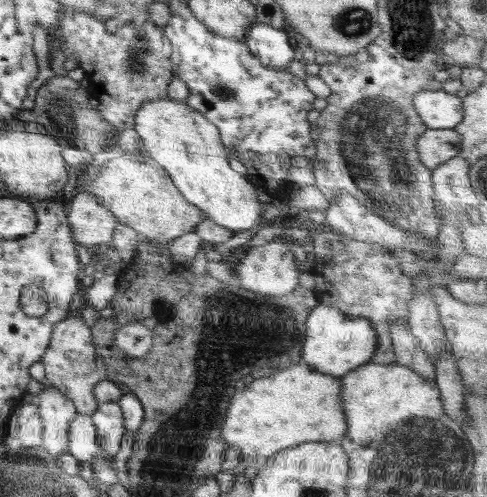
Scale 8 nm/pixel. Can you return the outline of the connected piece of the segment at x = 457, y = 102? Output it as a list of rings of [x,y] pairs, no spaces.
[[[424,90],[412,98],[415,112],[428,129],[453,129],[463,119],[462,99],[442,90]]]

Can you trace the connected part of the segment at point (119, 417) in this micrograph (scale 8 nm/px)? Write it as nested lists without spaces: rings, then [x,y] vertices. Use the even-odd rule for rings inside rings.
[[[118,401],[100,403],[94,414],[92,422],[98,431],[98,444],[104,449],[104,460],[112,463],[121,446],[124,426],[123,412]]]

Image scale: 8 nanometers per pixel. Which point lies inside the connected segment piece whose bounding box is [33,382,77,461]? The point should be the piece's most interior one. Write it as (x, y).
(56, 412)

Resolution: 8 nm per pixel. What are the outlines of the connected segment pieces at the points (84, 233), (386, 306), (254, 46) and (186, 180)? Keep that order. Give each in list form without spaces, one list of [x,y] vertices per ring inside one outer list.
[[[84,192],[78,193],[74,196],[74,199],[69,202],[67,209],[67,220],[69,221],[72,238],[76,245],[86,246],[90,249],[96,245],[105,248],[107,242],[112,240],[118,220],[106,206],[102,206],[102,204],[98,202],[98,198],[94,198],[92,194]]]
[[[311,226],[309,231],[314,244],[309,267],[316,282],[313,290],[316,301],[336,307],[347,316],[367,318],[378,336],[374,356],[369,362],[396,362],[390,341],[390,326],[394,322],[408,323],[409,303],[413,300],[415,280],[404,274],[398,260],[388,251],[390,247],[382,243],[346,238],[330,226]]]
[[[257,22],[247,33],[244,43],[266,68],[282,70],[296,58],[295,48],[291,47],[287,35],[288,29],[279,30]]]
[[[170,98],[144,102],[135,116],[134,130],[140,135],[144,151],[150,152],[150,157],[156,160],[171,176],[176,188],[184,198],[197,206],[208,219],[224,226],[235,235],[242,230],[250,230],[264,224],[264,212],[267,204],[258,201],[256,185],[248,176],[242,176],[234,171],[228,162],[227,149],[222,144],[218,127],[214,126],[201,112],[190,108],[185,102]]]

